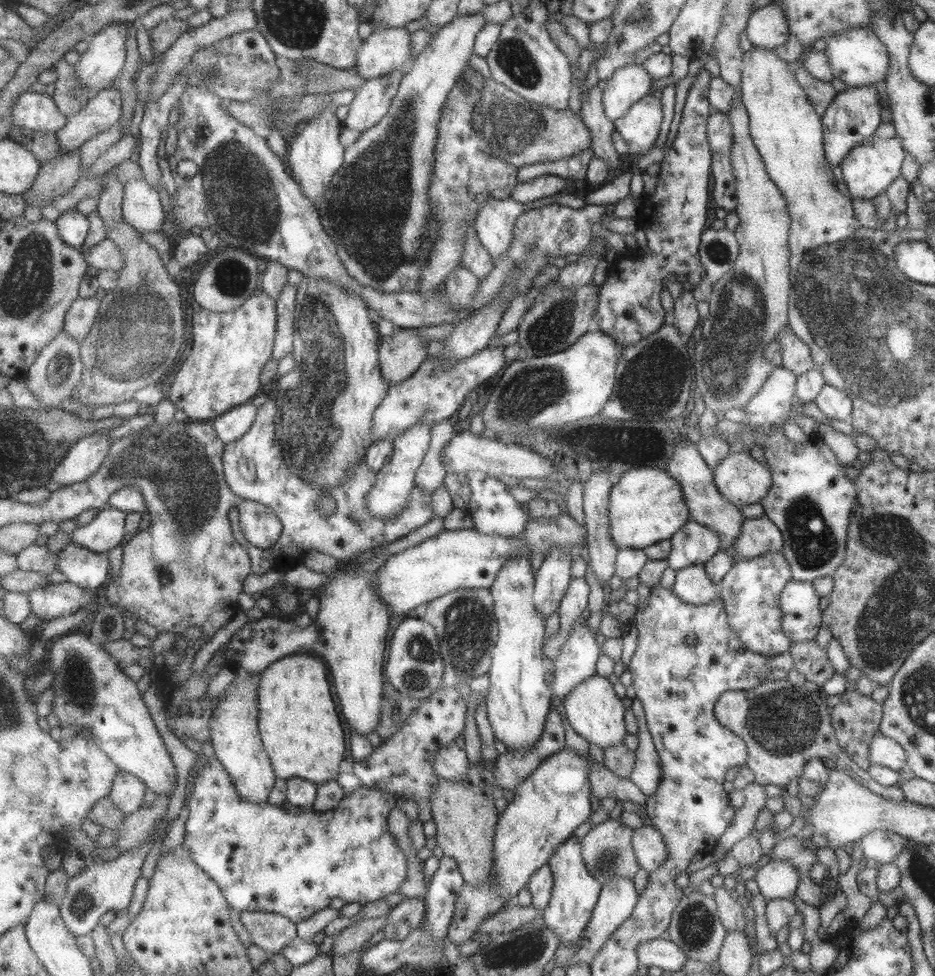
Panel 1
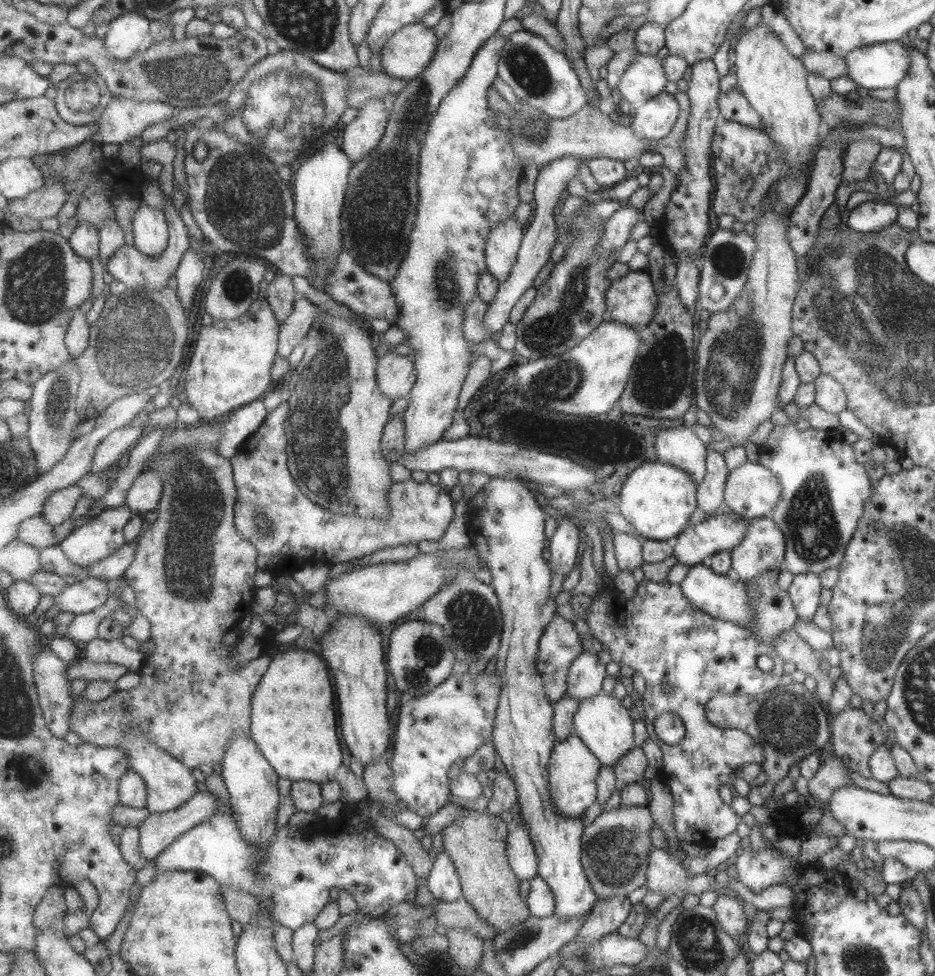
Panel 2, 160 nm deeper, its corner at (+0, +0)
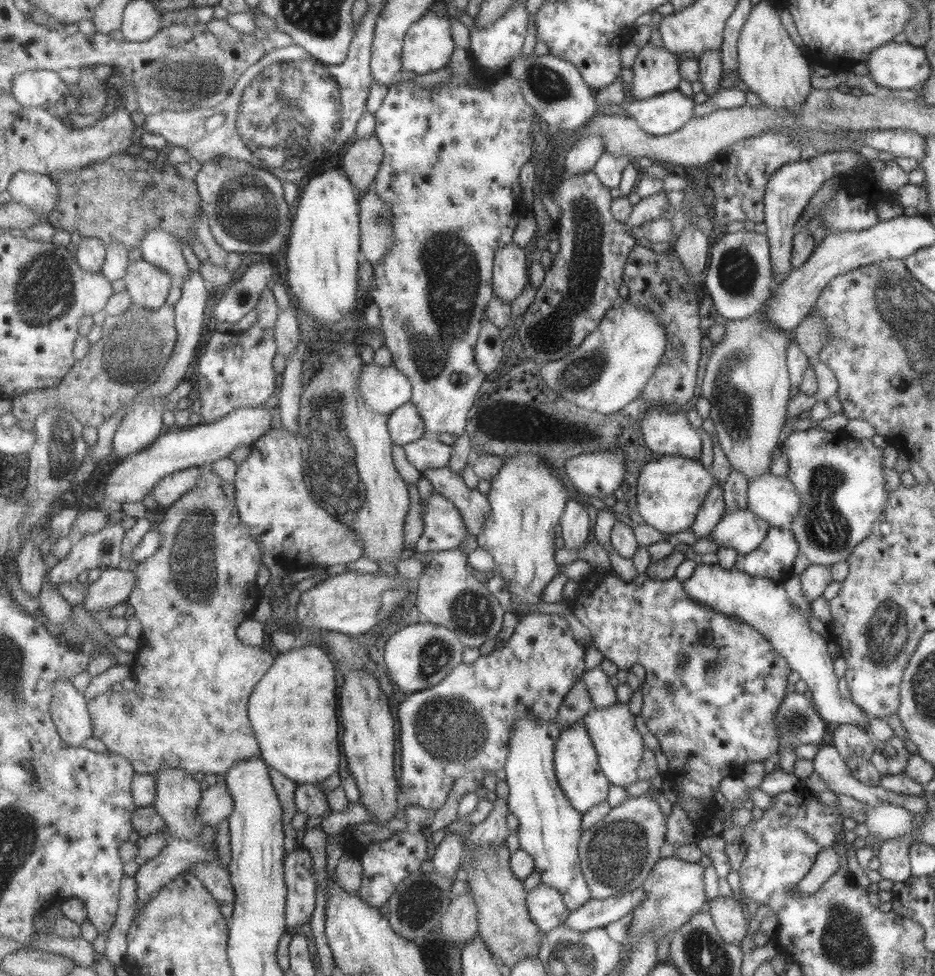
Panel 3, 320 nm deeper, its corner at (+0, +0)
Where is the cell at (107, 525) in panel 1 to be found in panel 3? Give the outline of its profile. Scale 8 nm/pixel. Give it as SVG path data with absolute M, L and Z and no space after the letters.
M110 523L95 534L76 536L69 556L50 569L53 590L59 590L65 582L75 581L85 570L124 566L122 546L125 536L121 523Z

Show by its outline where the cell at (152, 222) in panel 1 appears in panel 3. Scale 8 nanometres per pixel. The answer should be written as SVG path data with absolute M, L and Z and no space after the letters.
M160 226L152 228L147 233L141 250L145 261L171 275L174 286L182 288L185 285L191 275L191 268L177 237Z

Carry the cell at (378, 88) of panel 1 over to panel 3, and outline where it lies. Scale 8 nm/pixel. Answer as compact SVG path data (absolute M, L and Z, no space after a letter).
M374 132L370 136L356 137L347 144L342 158L342 167L361 194L365 194L374 186L383 162L384 144Z

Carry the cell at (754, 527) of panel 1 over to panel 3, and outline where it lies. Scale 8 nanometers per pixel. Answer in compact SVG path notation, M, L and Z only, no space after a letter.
M769 526L759 546L743 555L741 570L751 576L784 582L793 574L791 564L797 554L797 541L789 528Z

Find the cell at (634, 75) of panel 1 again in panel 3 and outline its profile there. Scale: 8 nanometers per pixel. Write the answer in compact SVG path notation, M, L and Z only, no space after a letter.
M643 46L630 67L633 85L629 88L633 100L645 100L652 96L677 89L681 80L679 58L665 47Z

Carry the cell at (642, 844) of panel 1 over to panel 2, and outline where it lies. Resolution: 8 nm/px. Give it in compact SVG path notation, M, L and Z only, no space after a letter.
M651 846L649 855L647 855L646 881L643 884L651 892L661 892L665 899L671 896L679 896L679 899L685 895L701 894L705 890L718 887L712 875L707 873L690 875L685 872L681 861L673 857L670 851L659 850Z

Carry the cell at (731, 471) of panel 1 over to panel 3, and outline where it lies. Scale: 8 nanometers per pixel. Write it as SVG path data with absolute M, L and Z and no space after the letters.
M769 472L747 481L747 509L771 527L789 528L789 521L800 511L798 494L791 481Z

